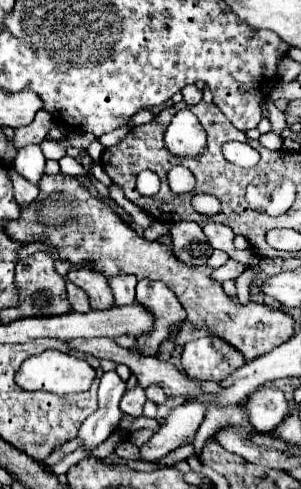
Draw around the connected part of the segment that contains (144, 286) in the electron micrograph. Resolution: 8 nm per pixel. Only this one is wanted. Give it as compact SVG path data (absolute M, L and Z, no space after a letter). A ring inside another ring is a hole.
M139 279L137 283L137 301L145 305L155 317L155 329L153 333L141 337L137 341L137 347L141 349L143 355L155 355L159 345L165 339L173 339L181 321L187 317L185 309L177 301L175 293L165 287L161 281L149 281L149 279ZM173 325L173 329L169 329Z

